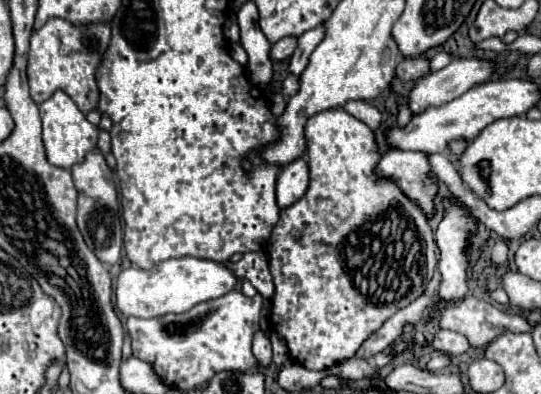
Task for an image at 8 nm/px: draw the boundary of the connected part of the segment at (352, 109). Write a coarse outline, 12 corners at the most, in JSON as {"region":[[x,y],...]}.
{"region":[[351,100],[345,108],[357,120],[377,130],[381,112],[363,100]]}

